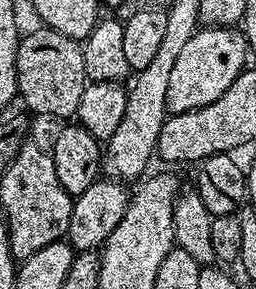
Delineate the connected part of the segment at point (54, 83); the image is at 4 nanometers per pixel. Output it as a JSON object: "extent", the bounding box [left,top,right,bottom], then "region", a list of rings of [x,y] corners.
{"extent":[16,27,86,118],"region":[[[39,27],[32,34],[21,36],[20,45],[16,48],[16,88],[19,100],[24,100],[28,109],[41,113],[44,117],[75,118],[78,103],[82,99],[82,91],[86,84],[84,64],[82,63],[83,48],[77,42],[71,41],[66,35],[47,27]]]}

